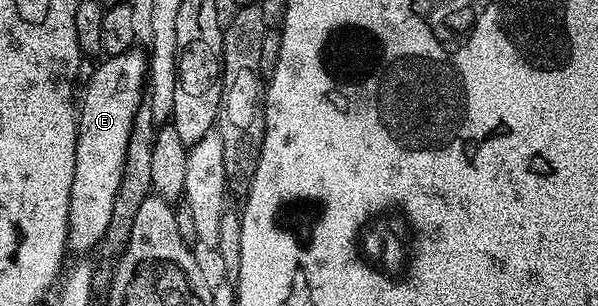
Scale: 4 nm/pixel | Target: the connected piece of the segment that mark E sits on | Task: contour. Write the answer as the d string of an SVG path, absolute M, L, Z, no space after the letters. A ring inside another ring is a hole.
M139 50L109 56L96 68L96 73L88 80L88 89L83 89L78 104L78 131L76 133L76 161L74 162L74 186L70 186L70 218L68 219L68 247L76 254L88 254L101 243L110 225L114 200L122 181L123 163L126 162L127 143L130 141L131 126L136 111L142 103L140 91L145 91L148 62L145 53Z

